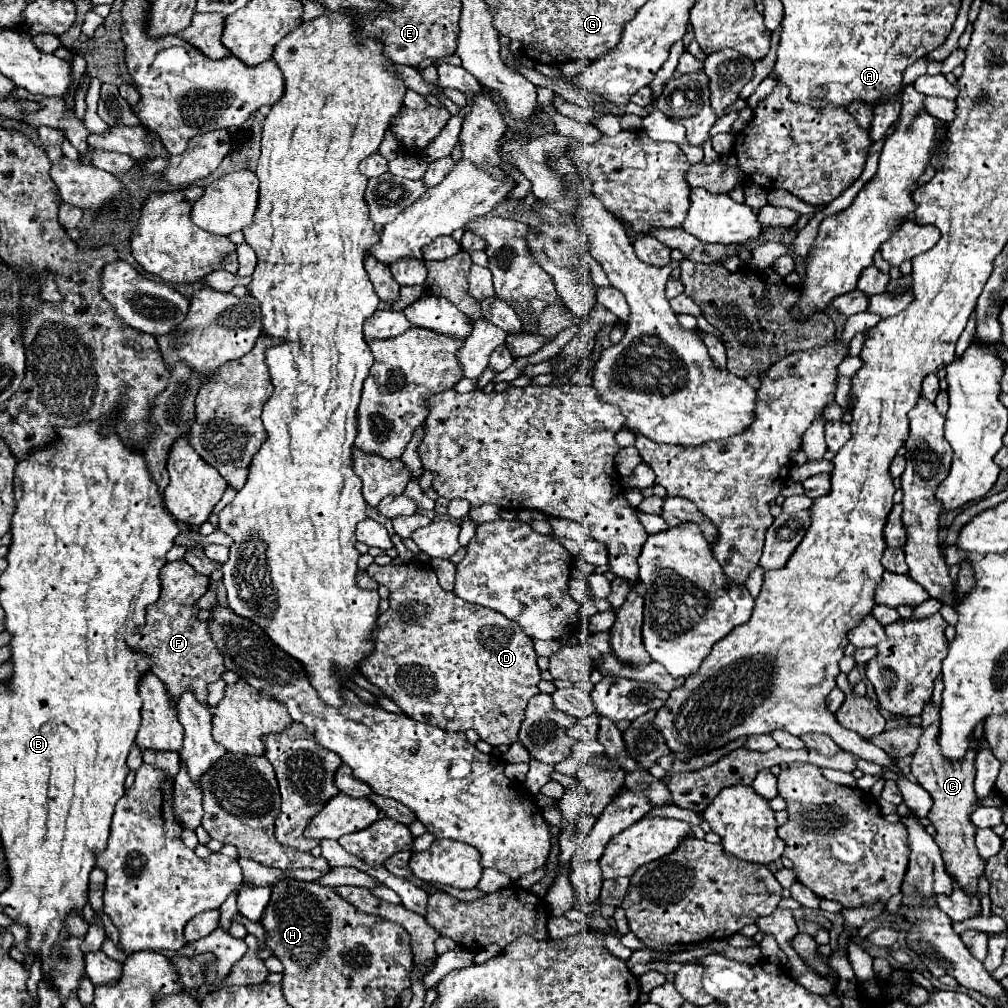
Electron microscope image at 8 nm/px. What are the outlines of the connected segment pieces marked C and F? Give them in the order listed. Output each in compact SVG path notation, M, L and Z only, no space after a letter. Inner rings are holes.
M929 703L923 709L921 719L923 719L921 721L921 731L923 733L919 737L919 747L913 755L911 773L915 775L917 783L921 783L921 787L925 791L929 791L929 795L933 797L933 807L931 807L927 819L937 829L933 839L943 851L943 861L945 861L947 873L951 875L957 889L965 891L967 895L977 895L979 875L985 873L985 861L981 859L981 855L977 855L977 847L975 847L977 827L971 821L971 813L977 807L977 795L975 795L975 789L973 789L973 781L975 781L973 739L971 739L971 751L967 753L967 759L963 759L963 763L947 763L947 759L943 759L943 755L939 751L939 745L937 745L939 709Z
M183 561L167 563L161 569L161 597L151 611L147 611L147 625L141 633L127 639L127 645L135 651L141 651L153 661L153 645L155 645L155 663L151 671L165 683L171 701L177 703L185 691L191 691L195 699L207 705L207 685L221 679L227 671L223 663L223 655L219 655L211 635L207 635L207 623L199 623L195 619L197 609L195 601L205 595L209 589L209 577L199 575L191 565Z

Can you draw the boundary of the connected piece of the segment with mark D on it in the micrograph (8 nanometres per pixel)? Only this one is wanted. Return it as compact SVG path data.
M413 561L413 563L409 563L409 567L407 567L407 565L393 565L393 563L391 563L391 565L385 565L385 567L379 567L379 565L373 563L373 565L367 567L367 573L369 573L369 577L375 579L379 585L385 585L385 587L389 589L389 593L391 593L391 595L389 595L391 607L389 607L383 615L379 615L379 619L377 619L377 623L375 623L375 629L371 631L373 651L359 663L361 675L363 675L367 681L371 681L375 687L379 687L405 715L409 715L409 717L413 717L413 719L417 719L417 721L427 721L429 725L441 727L441 729L445 729L445 731L461 731L461 733L465 733L465 731L473 729L473 731L477 731L477 735L479 735L483 741L487 741L487 743L493 745L493 747L503 745L503 743L505 743L505 745L515 743L515 741L517 741L519 723L523 721L525 707L527 707L529 699L539 693L537 683L541 681L541 669L537 667L537 653L535 653L535 649L533 649L533 641L525 635L525 631L523 631L519 625L515 625L513 621L509 621L507 617L503 617L501 613L493 611L493 609L485 609L485 607L481 607L481 605L467 603L467 601L463 601L461 597L457 597L453 591L443 591L441 585L437 583L435 571L433 571L429 565L425 565L425 563Z

